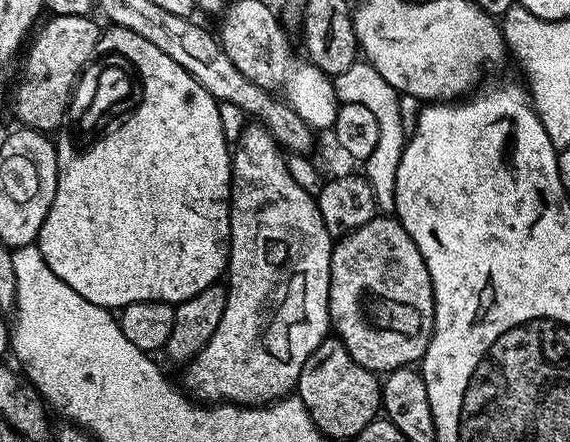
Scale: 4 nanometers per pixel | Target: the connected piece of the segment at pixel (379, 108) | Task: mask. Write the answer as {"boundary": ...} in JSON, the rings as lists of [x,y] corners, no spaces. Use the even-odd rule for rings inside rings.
{"boundary":[[[359,59],[348,71],[337,74],[333,78],[334,90],[338,92],[339,102],[360,103],[368,107],[376,115],[377,126],[380,129],[379,143],[373,148],[372,155],[364,162],[364,176],[369,181],[377,201],[378,210],[382,213],[393,212],[395,207],[395,183],[399,171],[402,152],[406,149],[408,129],[402,126],[402,105],[400,94],[372,67],[369,61]]]}

